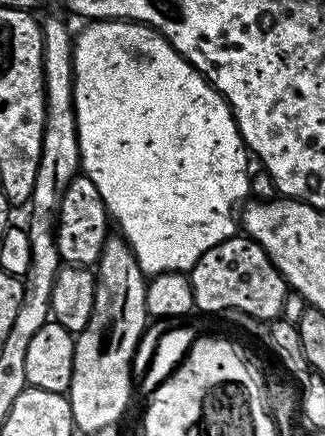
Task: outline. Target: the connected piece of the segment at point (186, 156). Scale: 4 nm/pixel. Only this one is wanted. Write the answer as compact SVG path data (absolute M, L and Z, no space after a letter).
M95 21L86 24L86 29L81 34L76 34L73 43L73 110L77 116L77 142L79 143L79 151L81 152L80 168L83 170L84 176L91 179L91 183L95 183L95 187L99 187L99 195L105 204L105 211L110 218L118 225L120 236L125 238L133 254L137 257L139 267L146 275L156 275L158 273L179 273L188 271L193 268L195 262L202 257L211 247L215 247L219 243L223 243L227 238L234 236L233 221L235 225L235 213L233 217L233 208L237 204L240 206L246 200L245 196L249 193L249 161L251 162L251 154L241 137L241 132L237 126L237 121L233 118L233 111L229 108L229 104L225 102L224 97L213 88L205 79L204 72L198 66L192 65L190 61L184 61L178 53L171 47L171 43L166 37L162 37L157 30L152 29L150 25L139 25L135 21Z

